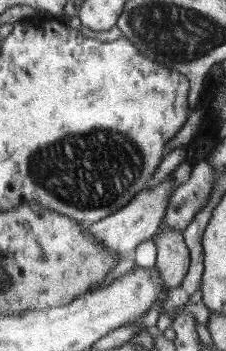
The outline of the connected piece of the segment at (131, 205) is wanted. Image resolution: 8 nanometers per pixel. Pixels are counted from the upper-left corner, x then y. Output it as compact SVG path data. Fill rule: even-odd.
M170 174L165 178L166 180L154 189L138 192L122 209L118 209L96 223L91 223L89 227L94 241L98 245L106 245L106 249L112 249L114 253L120 253L122 258L135 256L136 247L143 241L153 239L156 235L156 230L166 214L166 206L170 203L172 193L175 192L169 183L174 177Z

